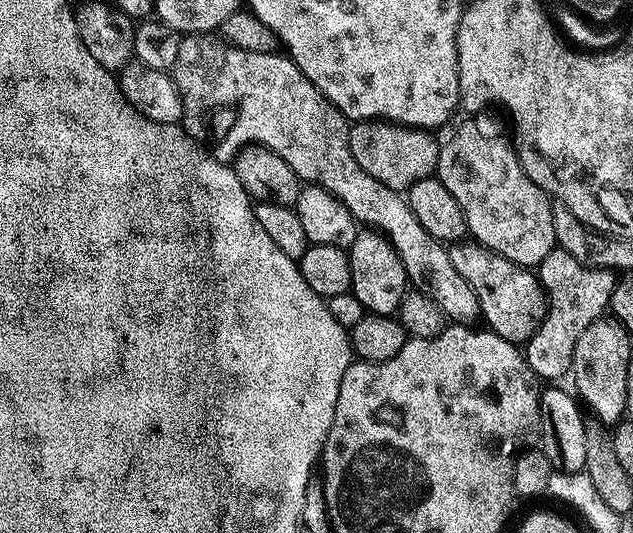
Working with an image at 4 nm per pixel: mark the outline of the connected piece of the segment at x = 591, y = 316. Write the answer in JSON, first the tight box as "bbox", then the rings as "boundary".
{"bbox":[525,246,617,382],"boundary":[[[558,246],[537,265],[537,275],[547,293],[547,317],[525,345],[527,365],[540,381],[559,382],[571,371],[577,338],[608,311],[617,276],[612,269],[590,268],[577,262],[573,254]]]}

